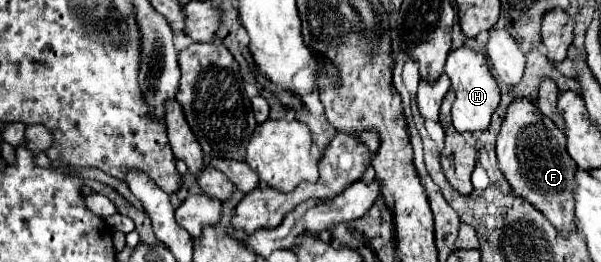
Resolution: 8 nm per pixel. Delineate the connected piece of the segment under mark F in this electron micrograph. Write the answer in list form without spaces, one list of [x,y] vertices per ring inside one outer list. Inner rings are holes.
[[[515,101],[497,135],[497,163],[511,185],[511,193],[539,209],[563,237],[575,229],[573,191],[577,173],[577,163],[571,161],[565,143],[565,133],[549,117],[543,117],[531,101]]]

